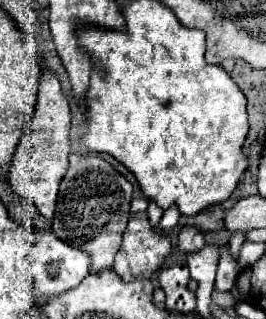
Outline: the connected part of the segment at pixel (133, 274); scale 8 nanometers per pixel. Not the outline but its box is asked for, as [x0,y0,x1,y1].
[114,214,170,282]

